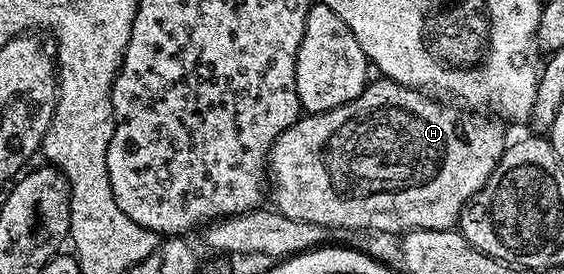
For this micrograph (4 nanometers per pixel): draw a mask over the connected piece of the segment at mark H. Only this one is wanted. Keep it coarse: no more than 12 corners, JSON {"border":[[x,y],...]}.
{"border":[[378,77],[298,118],[271,202],[337,230],[452,230],[505,130]]}

